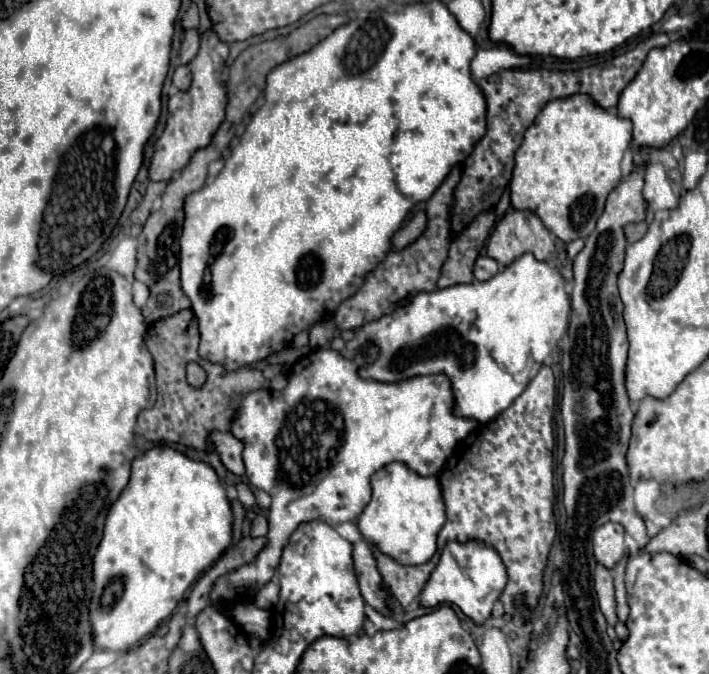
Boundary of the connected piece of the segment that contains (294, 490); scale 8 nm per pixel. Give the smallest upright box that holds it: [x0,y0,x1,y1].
[209,348,477,606]

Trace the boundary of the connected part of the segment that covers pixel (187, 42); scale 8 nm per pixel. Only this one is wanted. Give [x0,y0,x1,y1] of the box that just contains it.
[181,30,199,64]

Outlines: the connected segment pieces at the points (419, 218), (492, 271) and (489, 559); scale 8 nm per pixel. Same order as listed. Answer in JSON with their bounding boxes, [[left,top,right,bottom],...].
[[393,210,427,250],[473,256,499,280],[419,542,507,624]]

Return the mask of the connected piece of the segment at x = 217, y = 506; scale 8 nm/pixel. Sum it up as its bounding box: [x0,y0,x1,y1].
[89,446,231,652]

